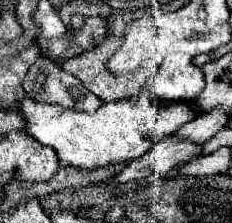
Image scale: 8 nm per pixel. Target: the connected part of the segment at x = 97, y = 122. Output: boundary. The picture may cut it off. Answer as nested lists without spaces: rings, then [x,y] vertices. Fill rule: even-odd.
[[[142,91],[134,97],[126,97],[112,103],[102,103],[94,113],[64,109],[58,105],[42,105],[26,97],[20,103],[20,113],[26,117],[26,133],[36,137],[42,145],[48,145],[56,151],[60,165],[96,169],[116,163],[130,163],[144,155],[152,145],[164,137],[176,133],[180,125],[192,121],[196,111],[188,103],[172,103],[156,109],[148,91]]]

